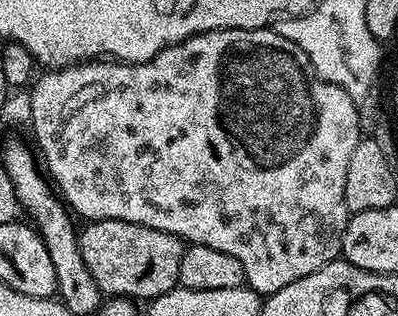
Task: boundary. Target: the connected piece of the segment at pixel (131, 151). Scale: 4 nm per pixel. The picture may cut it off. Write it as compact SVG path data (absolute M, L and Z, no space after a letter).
M275 28L196 33L177 45L158 51L154 59L137 65L129 65L127 61L93 59L42 73L35 78L36 90L28 93L32 116L30 128L36 136L34 145L46 166L47 176L77 218L85 217L83 220L88 223L106 219L138 223L172 233L185 243L226 251L226 255L234 255L234 259L242 262L247 287L260 295L278 291L286 287L286 283L294 283L294 279L306 279L306 275L314 275L318 267L326 267L326 263L341 256L344 229L350 216L344 198L346 167L350 167L350 155L354 155L354 147L358 147L362 139L358 105L346 95L346 91L342 91L342 87L319 80L301 49L290 43L290 39L278 35Z

